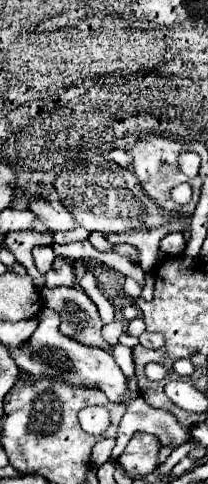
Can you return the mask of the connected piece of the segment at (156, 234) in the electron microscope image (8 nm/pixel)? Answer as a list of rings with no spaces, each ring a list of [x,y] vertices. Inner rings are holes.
[[[173,222],[161,228],[133,228],[129,232],[103,232],[103,238],[111,240],[111,244],[131,244],[139,250],[139,266],[145,272],[153,272],[163,258],[160,251],[161,238],[171,232],[185,232],[181,222]]]

